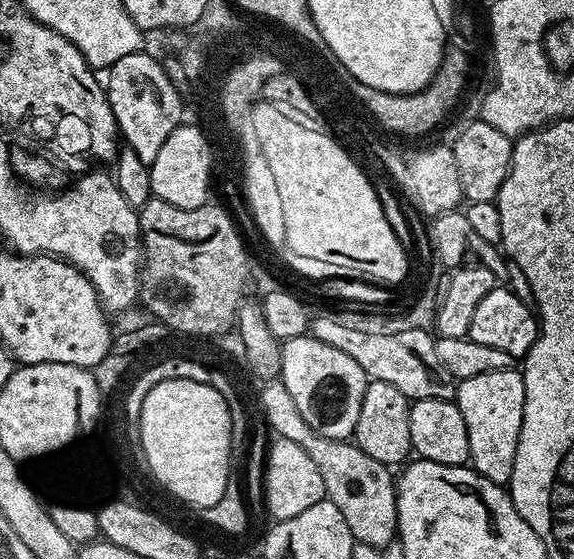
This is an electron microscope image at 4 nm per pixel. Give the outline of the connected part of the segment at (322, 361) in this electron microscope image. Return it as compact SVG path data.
M312 336L287 338L281 342L282 366L279 381L291 392L295 408L319 432L328 438L352 439L355 420L363 405L363 392L367 381L363 368L339 348L323 344Z

